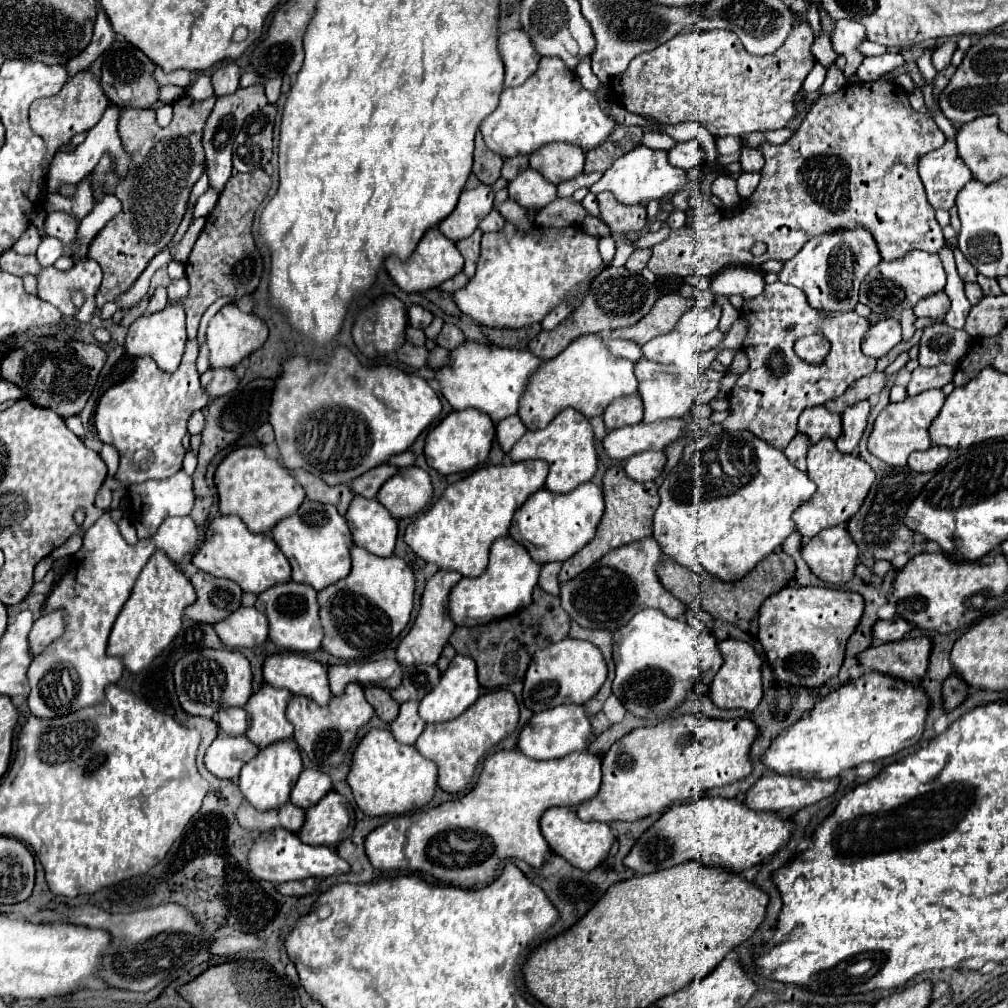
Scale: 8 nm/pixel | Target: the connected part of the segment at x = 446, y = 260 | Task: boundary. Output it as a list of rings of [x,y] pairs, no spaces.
[[[436,227],[424,235],[424,239],[418,243],[418,247],[414,249],[414,255],[410,255],[408,261],[400,261],[394,257],[390,257],[386,261],[386,269],[388,269],[390,277],[396,281],[396,285],[402,291],[408,291],[408,293],[424,293],[432,287],[438,287],[442,281],[460,273],[462,267],[464,267],[464,259],[460,255],[460,251]]]

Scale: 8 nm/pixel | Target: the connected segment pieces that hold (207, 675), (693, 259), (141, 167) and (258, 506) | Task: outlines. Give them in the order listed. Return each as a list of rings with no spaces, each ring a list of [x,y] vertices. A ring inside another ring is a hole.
[[[198,649],[188,651],[172,667],[176,695],[182,709],[190,715],[214,717],[220,707],[244,707],[252,695],[250,663],[240,651],[228,649]]]
[[[884,81],[846,83],[836,93],[820,95],[790,141],[784,145],[762,143],[758,147],[766,161],[760,171],[762,177],[756,191],[742,203],[734,219],[732,209],[722,209],[716,213],[698,215],[682,229],[672,229],[662,243],[652,247],[654,253],[648,261],[648,269],[658,277],[688,277],[692,273],[714,277],[728,265],[760,267],[768,259],[788,261],[804,247],[810,237],[858,225],[870,229],[884,261],[900,259],[912,249],[924,249],[936,255],[946,245],[946,241],[940,225],[936,223],[936,211],[930,207],[924,185],[918,177],[918,159],[924,153],[938,149],[944,141],[946,137],[934,119],[914,111],[906,91],[900,85]],[[754,243],[764,243],[766,253],[754,257],[750,253]]]
[[[182,95],[182,99],[174,103],[174,117],[168,127],[158,127],[154,109],[122,111],[118,135],[124,149],[130,153],[130,157],[134,157],[134,167],[130,167],[130,175],[126,175],[126,179],[118,179],[112,163],[102,181],[102,191],[116,195],[122,201],[122,211],[98,231],[88,253],[88,257],[94,259],[104,271],[102,285],[94,297],[98,309],[128,291],[150,259],[158,251],[166,249],[176,235],[186,213],[190,191],[204,171],[202,129],[210,111],[214,109],[214,103],[216,97],[196,101]]]
[[[238,447],[216,467],[214,485],[218,489],[218,509],[222,515],[236,515],[248,531],[266,533],[280,519],[296,513],[304,501],[304,489],[294,481],[280,461],[266,457],[262,447]]]

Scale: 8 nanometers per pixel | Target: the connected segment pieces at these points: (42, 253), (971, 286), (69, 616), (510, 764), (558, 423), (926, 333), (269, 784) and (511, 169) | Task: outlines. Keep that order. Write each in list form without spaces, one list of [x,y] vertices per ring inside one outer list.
[[[44,237],[42,243],[38,245],[38,251],[36,251],[36,257],[38,261],[48,267],[48,265],[54,265],[54,261],[62,255],[62,243],[54,237]]]
[[[966,283],[966,285],[964,285],[964,293],[966,293],[966,297],[968,297],[968,301],[970,301],[972,305],[976,305],[976,303],[984,297],[982,289],[978,287],[978,283]]]
[[[108,511],[86,531],[82,549],[74,554],[77,568],[72,565],[66,575],[60,577],[44,603],[42,613],[60,609],[66,613],[66,631],[54,643],[50,643],[28,669],[28,705],[32,715],[52,719],[82,707],[90,707],[104,699],[106,685],[116,683],[124,671],[120,657],[106,654],[106,641],[118,611],[130,597],[134,579],[156,549],[164,549],[166,555],[178,563],[184,555],[194,553],[198,543],[198,527],[188,515],[164,519],[162,527],[152,539],[140,539],[136,545],[128,545],[124,541]]]
[[[520,749],[496,751],[484,759],[484,767],[476,785],[464,797],[390,819],[388,823],[368,833],[368,837],[364,839],[364,849],[370,863],[376,869],[420,871],[432,875],[440,883],[448,883],[464,889],[478,889],[498,877],[498,865],[504,859],[518,857],[532,867],[540,867],[546,861],[546,853],[548,853],[548,843],[540,833],[542,813],[548,807],[564,807],[564,805],[576,807],[582,801],[592,799],[600,789],[600,779],[602,779],[600,757],[592,755],[590,751],[574,751],[562,759],[548,759],[548,761],[530,759],[522,755]]]
[[[564,409],[556,415],[544,429],[526,431],[510,451],[512,461],[526,459],[544,459],[550,465],[550,475],[546,479],[546,489],[554,493],[568,493],[576,489],[580,483],[586,483],[596,473],[596,449],[594,449],[594,433],[590,421],[580,415],[576,409]]]
[[[946,323],[928,325],[922,329],[918,363],[922,367],[936,367],[940,363],[958,365],[970,347],[970,335],[964,329],[952,329]]]
[[[286,739],[282,743],[274,743],[274,747],[266,747],[266,751],[258,751],[258,755],[246,763],[240,771],[240,789],[242,795],[260,811],[282,807],[290,799],[290,791],[302,771],[300,751],[294,739]]]
[[[516,155],[504,161],[504,169],[502,169],[502,177],[512,181],[518,173],[522,173],[524,169],[528,169],[528,155]]]

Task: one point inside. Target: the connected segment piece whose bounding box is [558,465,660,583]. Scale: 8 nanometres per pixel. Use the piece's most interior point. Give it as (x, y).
(630, 505)

